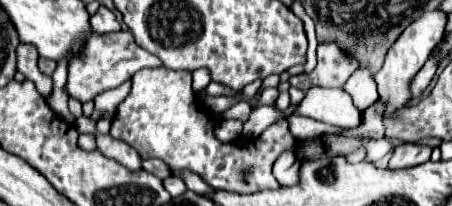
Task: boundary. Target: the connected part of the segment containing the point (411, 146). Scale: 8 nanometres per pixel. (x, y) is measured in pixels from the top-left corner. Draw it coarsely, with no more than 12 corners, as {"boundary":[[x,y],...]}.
{"boundary":[[395,145],[389,169],[407,169],[429,161],[431,147]]}

